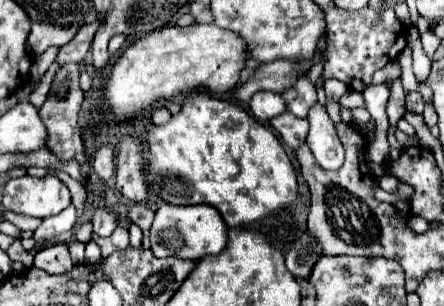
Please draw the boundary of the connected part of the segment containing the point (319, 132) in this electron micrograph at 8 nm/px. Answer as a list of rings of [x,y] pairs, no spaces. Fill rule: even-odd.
[[[315,104],[307,116],[311,128],[307,136],[307,146],[311,148],[317,164],[325,170],[339,170],[343,166],[345,154],[337,138],[335,126],[321,104]]]

